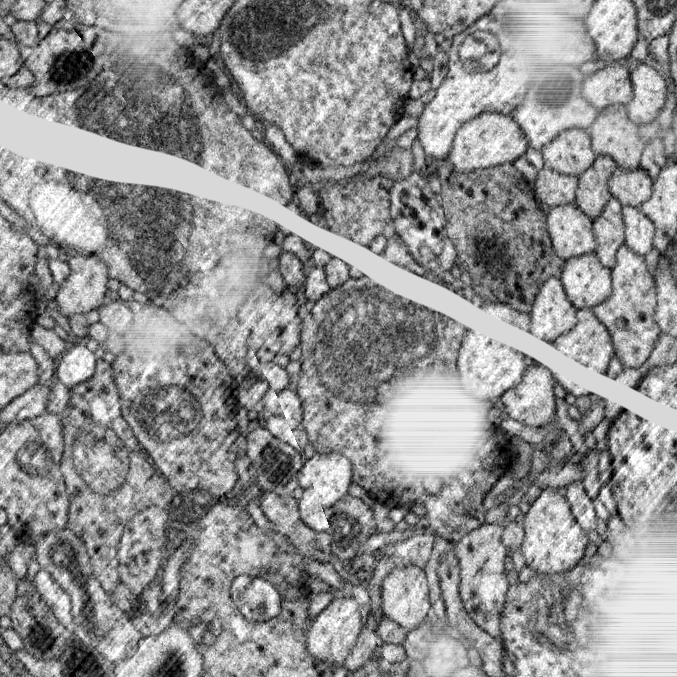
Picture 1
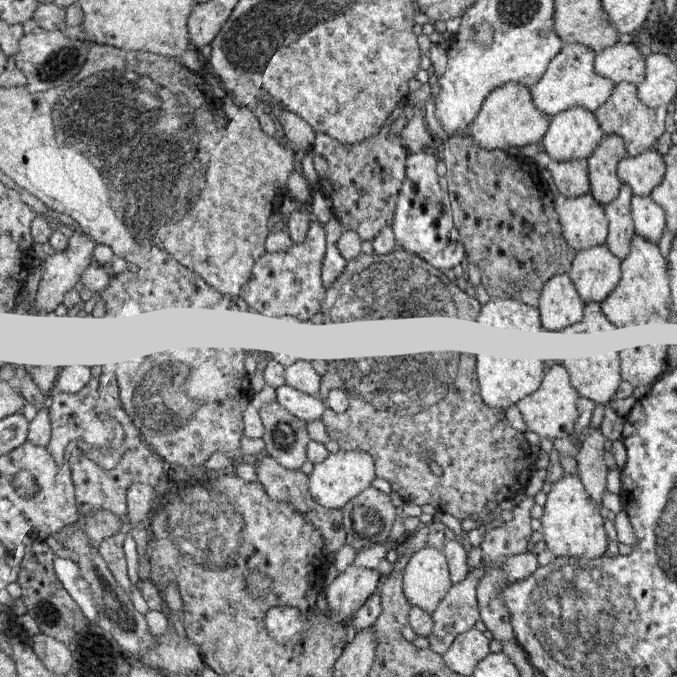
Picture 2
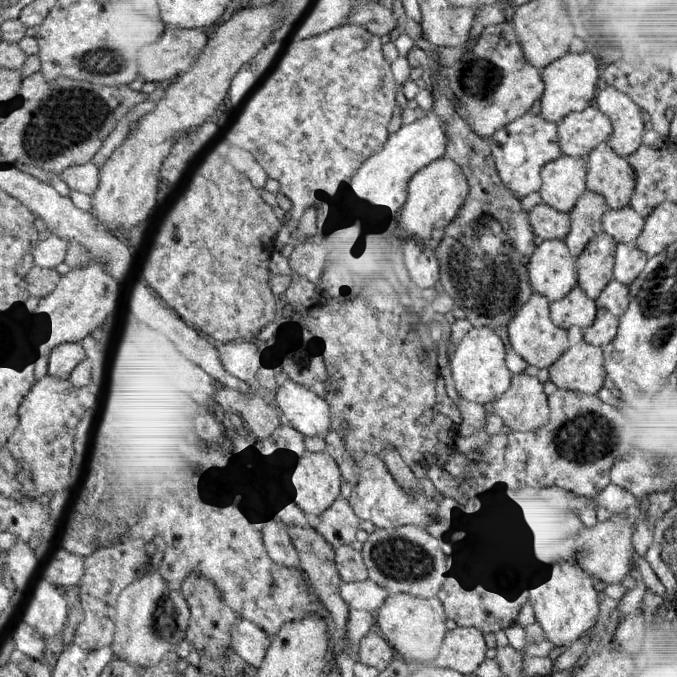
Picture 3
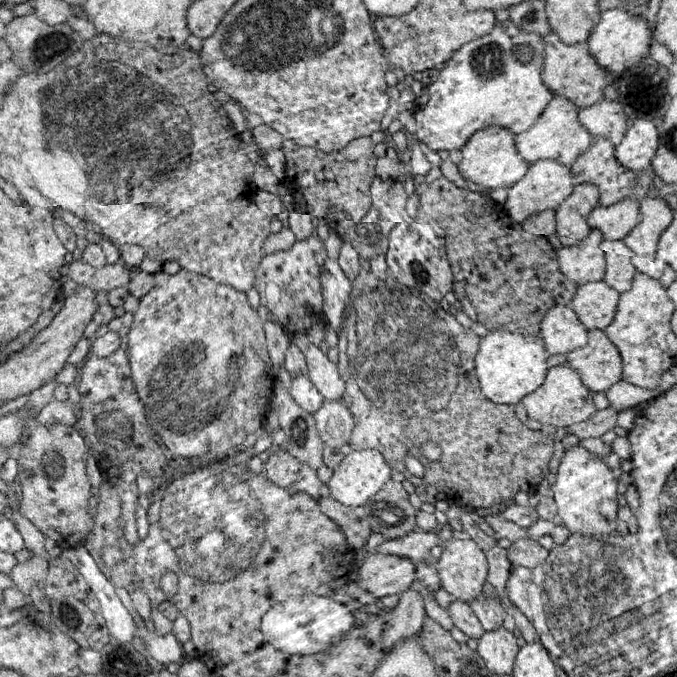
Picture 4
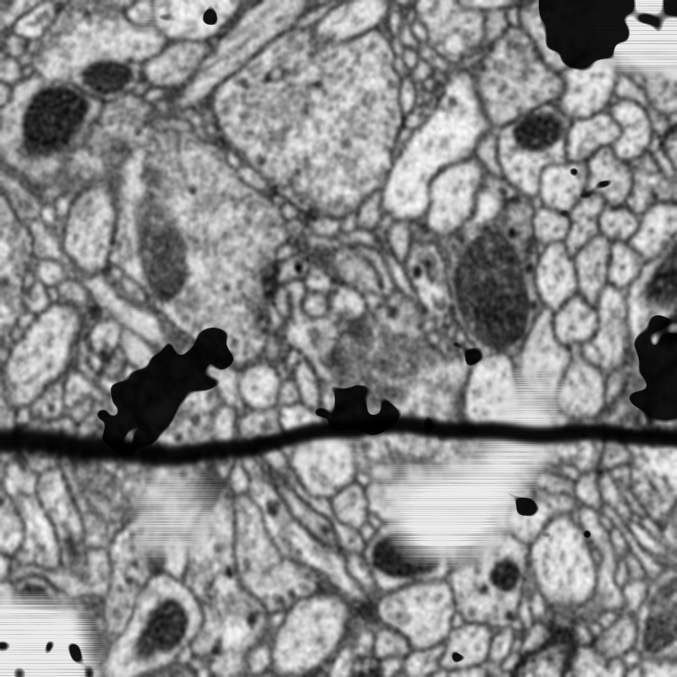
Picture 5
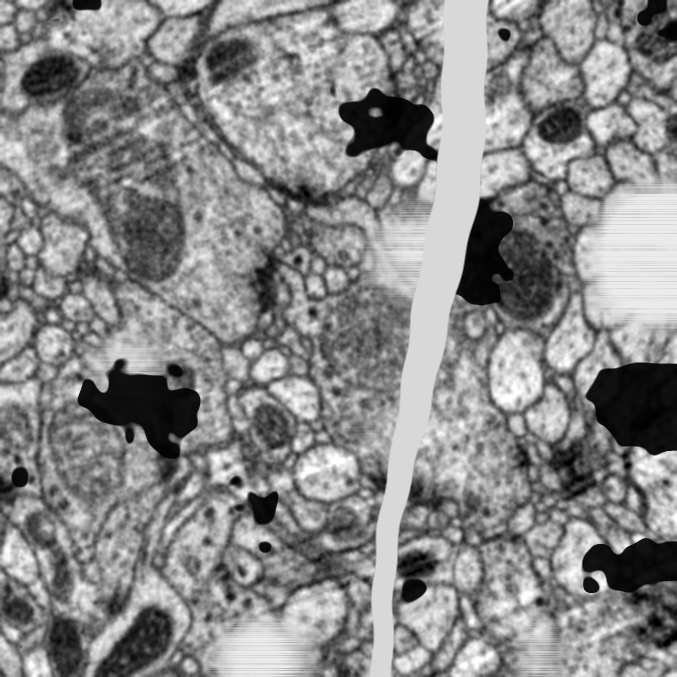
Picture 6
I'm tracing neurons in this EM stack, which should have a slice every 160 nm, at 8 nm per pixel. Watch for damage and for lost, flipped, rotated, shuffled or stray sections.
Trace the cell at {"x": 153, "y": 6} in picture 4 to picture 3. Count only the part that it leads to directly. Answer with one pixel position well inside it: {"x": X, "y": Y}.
{"x": 91, "y": 41}

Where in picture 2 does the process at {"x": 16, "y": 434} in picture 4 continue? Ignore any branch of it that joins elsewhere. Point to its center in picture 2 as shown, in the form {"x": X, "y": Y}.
{"x": 9, "y": 434}

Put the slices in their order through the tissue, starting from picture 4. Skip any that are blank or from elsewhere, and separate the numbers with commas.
4, 2, 1, 6, 5, 3

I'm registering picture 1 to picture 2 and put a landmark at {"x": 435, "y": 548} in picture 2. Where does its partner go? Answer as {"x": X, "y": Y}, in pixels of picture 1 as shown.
{"x": 417, "y": 555}

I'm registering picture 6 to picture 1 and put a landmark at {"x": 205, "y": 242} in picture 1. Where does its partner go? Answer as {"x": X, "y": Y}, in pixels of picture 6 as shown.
{"x": 204, "y": 250}

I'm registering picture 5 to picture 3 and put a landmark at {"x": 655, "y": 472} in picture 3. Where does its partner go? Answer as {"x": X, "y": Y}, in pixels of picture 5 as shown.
{"x": 655, "y": 453}

